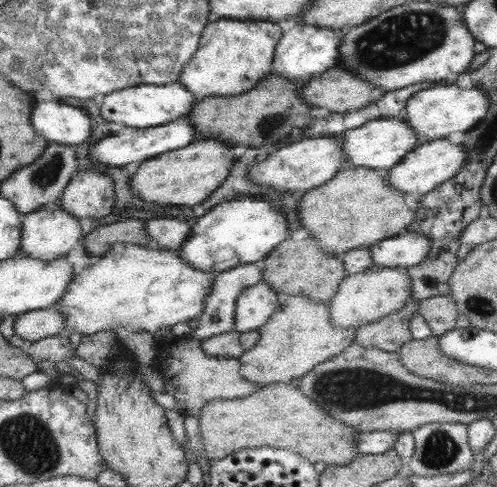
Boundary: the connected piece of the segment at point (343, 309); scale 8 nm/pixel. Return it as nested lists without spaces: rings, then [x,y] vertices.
[[[373,264],[364,271],[343,278],[335,296],[330,300],[330,321],[335,327],[356,329],[401,309],[410,298],[410,275],[405,272],[405,269],[378,267]]]

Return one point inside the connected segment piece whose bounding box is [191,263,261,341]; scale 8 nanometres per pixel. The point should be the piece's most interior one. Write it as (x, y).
(216, 317)

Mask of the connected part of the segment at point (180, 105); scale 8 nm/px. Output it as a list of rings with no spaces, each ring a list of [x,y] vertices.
[[[179,81],[164,85],[137,85],[108,94],[101,99],[101,115],[109,122],[121,122],[127,127],[149,129],[166,125],[185,117],[197,100]]]

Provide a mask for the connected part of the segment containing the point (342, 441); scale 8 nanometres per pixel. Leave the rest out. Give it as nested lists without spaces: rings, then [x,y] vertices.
[[[289,384],[265,385],[241,399],[207,402],[197,419],[203,444],[203,454],[198,460],[205,467],[231,453],[263,446],[294,451],[312,463],[324,462],[326,465],[345,466],[358,456],[354,439],[359,433],[331,418],[317,403]]]

